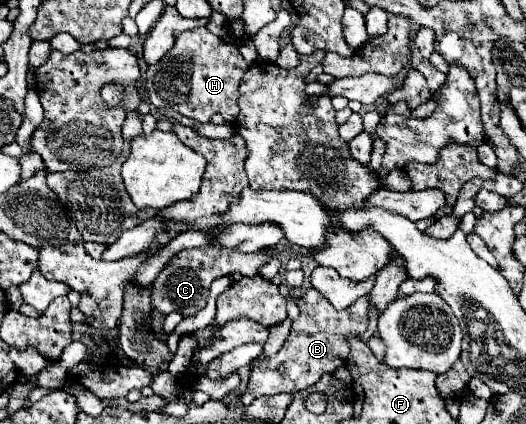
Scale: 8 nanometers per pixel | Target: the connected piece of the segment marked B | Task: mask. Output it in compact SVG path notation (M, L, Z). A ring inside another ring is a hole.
M309 289L299 301L299 317L293 321L293 329L285 341L285 345L281 347L281 351L255 365L251 369L251 379L249 379L249 387L245 391L245 405L249 405L255 397L261 395L277 395L277 393L291 393L291 391L303 391L309 389L311 385L315 385L315 381L321 379L323 373L333 373L337 367L341 367L349 355L349 343L347 343L347 335L361 335L367 329L369 323L369 299L357 299L351 307L337 311L317 289ZM285 363L287 371L285 375L277 373L277 367Z

